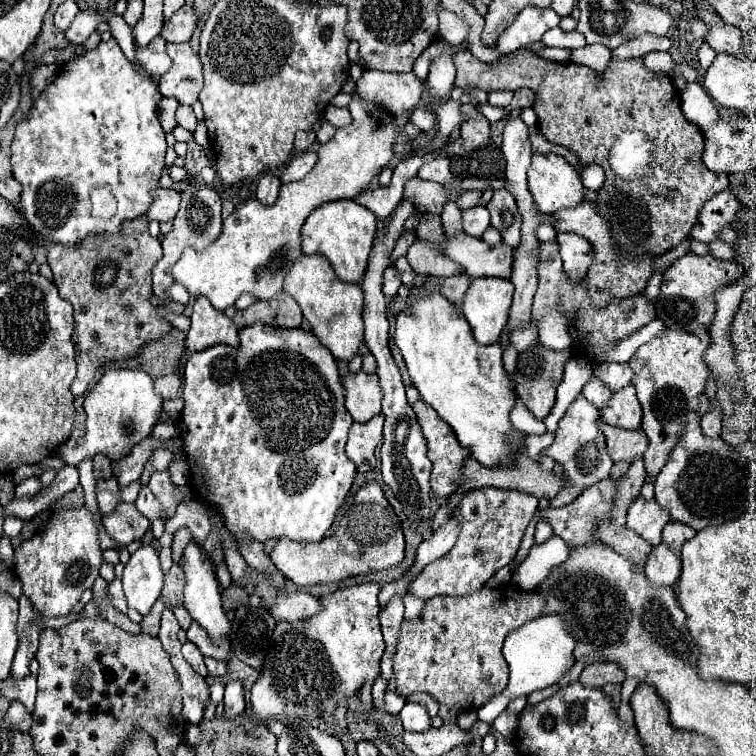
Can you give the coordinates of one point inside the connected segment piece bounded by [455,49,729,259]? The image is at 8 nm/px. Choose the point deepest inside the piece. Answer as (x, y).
(631, 124)

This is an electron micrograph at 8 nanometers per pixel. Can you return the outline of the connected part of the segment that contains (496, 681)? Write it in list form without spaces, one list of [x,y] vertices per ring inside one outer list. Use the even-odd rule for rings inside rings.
[[[505,585],[499,589],[479,589],[477,593],[469,593],[465,597],[433,597],[427,601],[419,619],[403,621],[397,651],[393,655],[393,677],[397,679],[397,693],[407,697],[411,693],[429,693],[439,703],[455,709],[477,709],[485,705],[491,697],[505,691],[509,683],[509,665],[505,665],[501,647],[505,635],[539,617],[545,599],[531,591],[521,591],[515,585]]]

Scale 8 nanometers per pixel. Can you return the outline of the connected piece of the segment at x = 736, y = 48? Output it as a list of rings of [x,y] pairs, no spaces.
[[[727,23],[721,25],[709,25],[709,31],[705,35],[705,43],[709,43],[709,47],[715,53],[729,53],[729,55],[737,55],[743,51],[743,33]]]

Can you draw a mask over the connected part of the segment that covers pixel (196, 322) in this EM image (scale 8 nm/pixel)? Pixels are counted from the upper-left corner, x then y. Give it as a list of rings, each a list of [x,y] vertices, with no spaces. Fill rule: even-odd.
[[[197,297],[193,315],[191,315],[191,329],[187,333],[187,345],[193,351],[203,351],[215,345],[239,345],[239,329],[233,325],[225,313],[213,309],[205,297]]]

